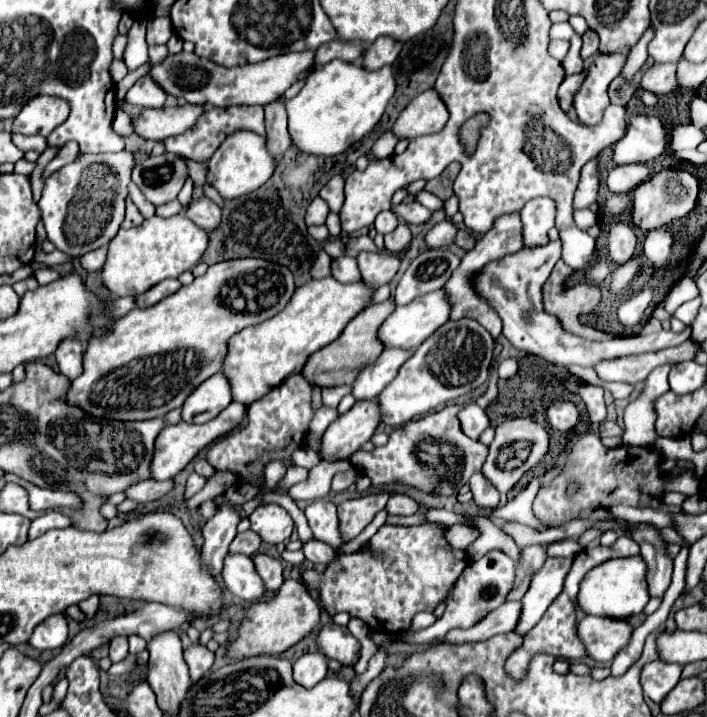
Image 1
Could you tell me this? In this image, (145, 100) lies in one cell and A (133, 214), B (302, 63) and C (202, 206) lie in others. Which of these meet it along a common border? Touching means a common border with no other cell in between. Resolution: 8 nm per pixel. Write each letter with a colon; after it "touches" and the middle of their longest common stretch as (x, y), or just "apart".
A: apart
B: touches (157, 84)
C: apart

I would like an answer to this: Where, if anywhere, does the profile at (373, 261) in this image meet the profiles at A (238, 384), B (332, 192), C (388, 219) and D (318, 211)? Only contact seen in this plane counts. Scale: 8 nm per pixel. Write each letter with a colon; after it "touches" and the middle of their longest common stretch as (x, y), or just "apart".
A: touches (368, 284)
B: apart
C: apart
D: apart

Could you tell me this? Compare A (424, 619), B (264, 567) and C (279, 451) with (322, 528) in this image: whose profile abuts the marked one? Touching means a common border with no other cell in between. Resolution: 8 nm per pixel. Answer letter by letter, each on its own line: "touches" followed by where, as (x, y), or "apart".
A: apart
B: apart
C: apart

